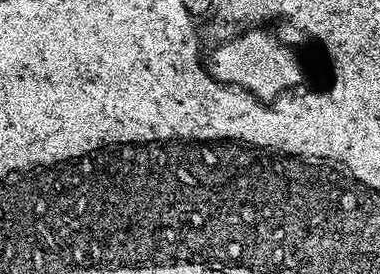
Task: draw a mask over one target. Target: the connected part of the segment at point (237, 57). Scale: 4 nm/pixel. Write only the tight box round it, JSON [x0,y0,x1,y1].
[205,29,303,101]

